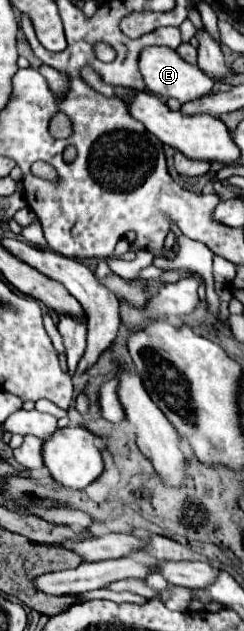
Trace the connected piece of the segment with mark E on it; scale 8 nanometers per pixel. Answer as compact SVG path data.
M145 46L139 54L139 72L149 92L163 98L177 98L183 104L211 92L213 88L213 80L201 72L199 66L185 62L173 48L167 46Z

